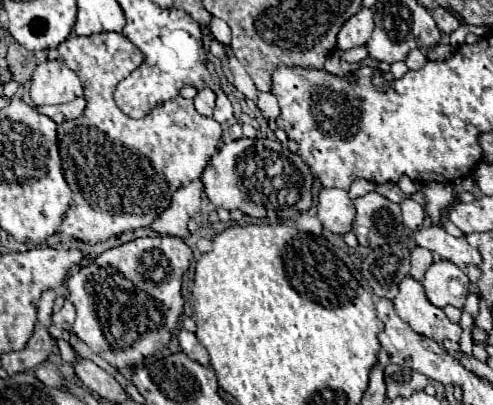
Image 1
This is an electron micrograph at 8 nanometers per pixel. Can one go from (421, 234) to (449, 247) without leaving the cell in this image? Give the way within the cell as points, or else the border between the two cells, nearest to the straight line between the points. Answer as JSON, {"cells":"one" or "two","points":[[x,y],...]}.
{"cells":"one","points":[[439,240]]}

